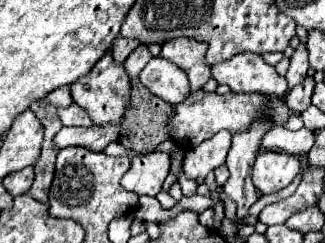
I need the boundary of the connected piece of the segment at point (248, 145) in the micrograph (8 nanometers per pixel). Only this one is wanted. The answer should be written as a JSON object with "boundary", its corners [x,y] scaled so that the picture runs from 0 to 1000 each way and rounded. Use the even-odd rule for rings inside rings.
{"boundary":[[[794,498],[788,514],[775,514],[763,539],[751,547],[726,547],[714,564],[714,605],[702,621],[702,704],[708,728],[702,745],[683,761],[683,786],[695,794],[702,819],[714,819],[732,852],[732,909],[763,877],[769,844],[794,827],[794,794],[788,770],[775,761],[775,679],[782,654],[794,638],[800,613],[800,564],[825,539],[825,506],[818,498]]]}

